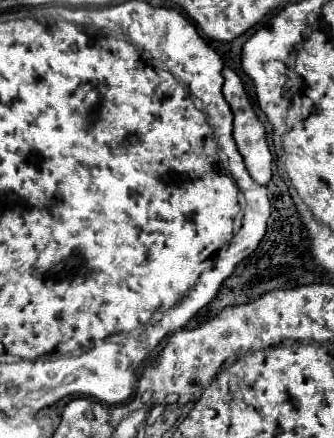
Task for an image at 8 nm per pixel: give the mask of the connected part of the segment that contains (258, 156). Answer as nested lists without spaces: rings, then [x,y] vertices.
[[[223,69],[223,77],[225,77],[225,85],[223,85],[223,95],[225,95],[225,101],[229,103],[229,107],[233,109],[233,115],[235,115],[235,121],[233,121],[233,139],[237,143],[237,149],[239,153],[243,155],[243,161],[245,161],[245,167],[249,171],[249,175],[259,183],[259,185],[267,185],[271,181],[271,163],[273,163],[273,155],[269,151],[269,143],[267,143],[267,133],[265,133],[265,127],[263,123],[257,119],[251,103],[249,103],[249,97],[243,89],[243,83],[239,79],[239,75],[231,69]]]

